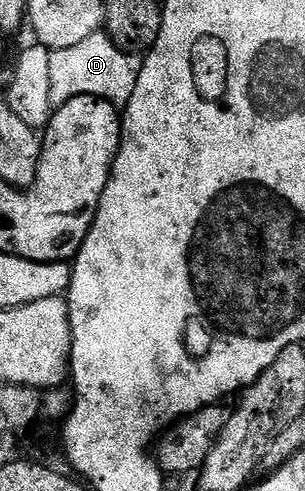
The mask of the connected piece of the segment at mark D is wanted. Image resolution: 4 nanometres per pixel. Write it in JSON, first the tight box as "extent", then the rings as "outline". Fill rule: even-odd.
{"extent":[50,31,142,107],"outline":[[[104,31],[87,35],[87,39],[75,43],[75,47],[54,49],[50,55],[51,103],[56,107],[79,95],[91,95],[123,107],[135,92],[135,83],[139,83],[141,62],[142,58],[138,54],[124,53]]]}

